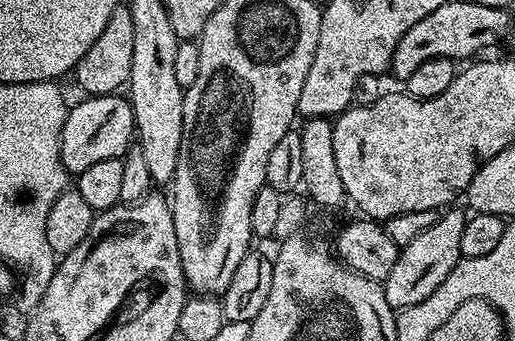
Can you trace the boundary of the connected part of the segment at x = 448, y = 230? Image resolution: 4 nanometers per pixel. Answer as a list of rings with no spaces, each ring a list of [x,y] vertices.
[[[444,209],[437,224],[425,228],[421,236],[415,237],[408,246],[400,249],[397,264],[393,264],[393,272],[389,272],[387,279],[381,283],[385,300],[389,300],[392,310],[407,310],[413,304],[421,304],[425,296],[433,296],[433,292],[437,292],[437,284],[441,284],[441,280],[445,280],[445,276],[449,276],[449,272],[453,272],[458,264],[461,257],[461,232],[465,232],[468,215],[455,209]]]

